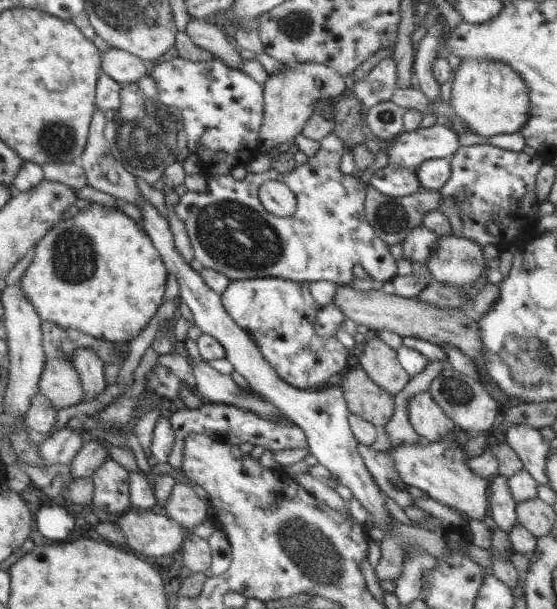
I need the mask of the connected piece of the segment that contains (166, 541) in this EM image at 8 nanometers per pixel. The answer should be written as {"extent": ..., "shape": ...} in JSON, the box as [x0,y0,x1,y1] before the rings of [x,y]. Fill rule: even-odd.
{"extent":[117,511,189,556],"shape":[[[127,511],[120,515],[117,526],[124,532],[125,542],[132,552],[147,556],[167,556],[181,549],[189,531],[169,518],[169,515]]]}

